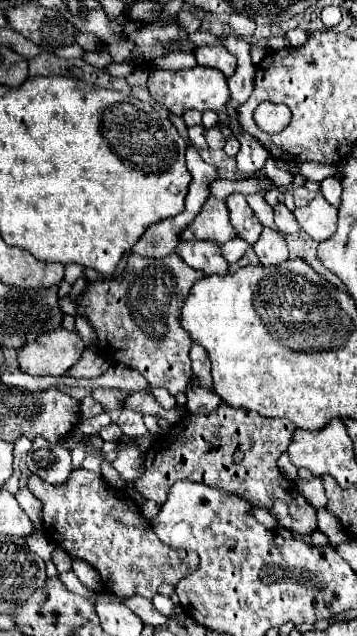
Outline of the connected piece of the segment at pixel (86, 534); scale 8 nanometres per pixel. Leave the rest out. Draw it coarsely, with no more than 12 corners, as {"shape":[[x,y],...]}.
{"shape":[[101,473],[31,475],[43,529],[117,597],[199,567]]}

